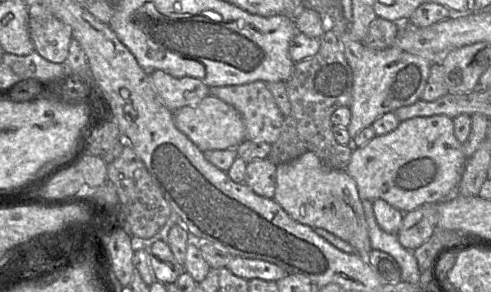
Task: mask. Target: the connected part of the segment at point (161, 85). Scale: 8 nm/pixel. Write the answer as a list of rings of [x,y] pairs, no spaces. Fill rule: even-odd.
[[[154,70],[149,73],[153,87],[171,111],[198,104],[209,95],[210,87],[199,79],[176,78],[162,70]]]

